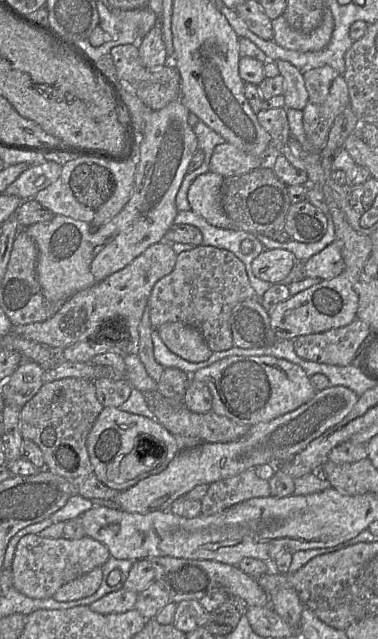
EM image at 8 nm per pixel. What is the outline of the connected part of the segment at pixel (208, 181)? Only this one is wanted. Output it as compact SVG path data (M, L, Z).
M211 171L199 175L191 184L187 199L190 210L211 225L221 229L233 229L233 222L226 215L221 204L223 180L223 176Z

